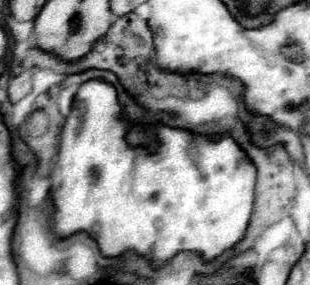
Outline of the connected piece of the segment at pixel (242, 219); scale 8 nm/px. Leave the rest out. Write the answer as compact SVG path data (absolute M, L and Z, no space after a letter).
M93 78L79 86L71 114L65 118L59 136L59 160L51 178L51 194L55 202L55 232L65 238L79 230L89 232L105 256L119 256L125 250L135 250L155 264L163 264L181 250L199 252L205 260L213 260L221 252L233 248L247 230L253 210L253 188L257 168L241 150L237 140L223 132L217 138L195 134L183 128L155 124L159 138L155 152L133 148L125 136L133 122L123 116L123 106L117 98L117 88L105 80Z

